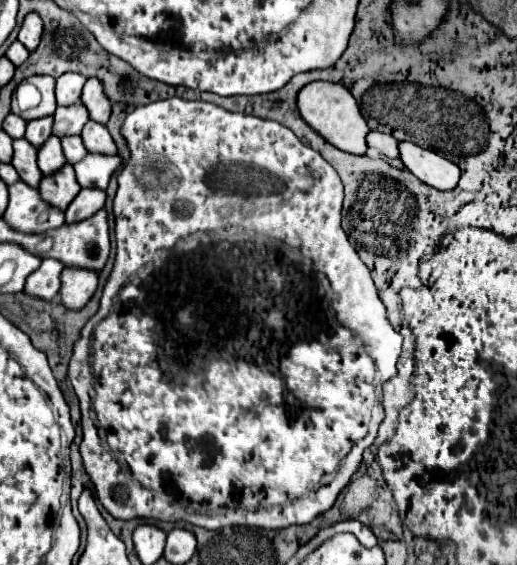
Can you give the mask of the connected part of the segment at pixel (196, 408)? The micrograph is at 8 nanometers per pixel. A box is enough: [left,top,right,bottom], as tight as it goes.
[68,97,402,529]

